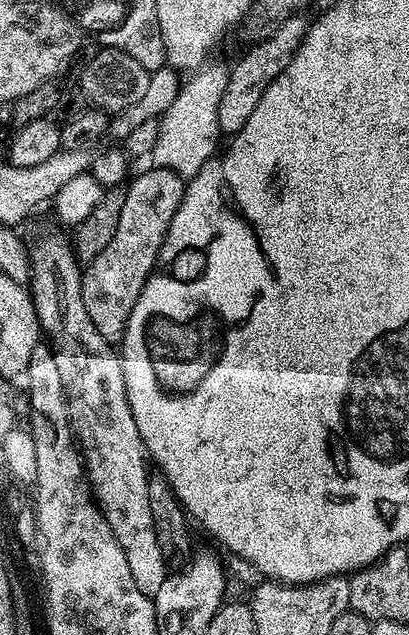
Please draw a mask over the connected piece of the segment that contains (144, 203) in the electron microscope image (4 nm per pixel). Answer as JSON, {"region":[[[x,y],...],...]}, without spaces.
{"region":[[[156,165],[150,168],[150,171],[137,176],[134,174],[128,180],[123,213],[119,213],[115,237],[111,237],[107,247],[99,253],[99,257],[95,257],[93,263],[84,268],[81,276],[81,292],[87,317],[91,317],[95,329],[99,329],[99,333],[103,333],[111,345],[120,344],[131,309],[143,285],[154,274],[156,267],[153,266],[158,266],[161,246],[165,243],[171,221],[185,196],[186,180],[171,169]]]}

